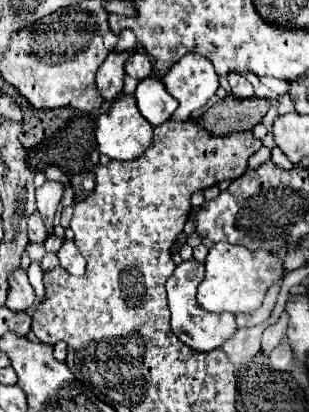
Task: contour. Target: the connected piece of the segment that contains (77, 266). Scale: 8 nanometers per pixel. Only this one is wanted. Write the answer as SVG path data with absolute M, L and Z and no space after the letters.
M65 241L57 253L59 261L61 261L61 267L65 271L69 271L71 275L83 275L85 273L85 259L79 255L77 247L73 241Z

